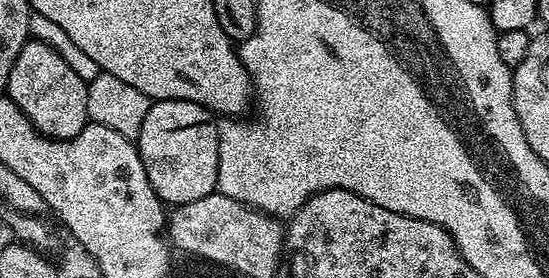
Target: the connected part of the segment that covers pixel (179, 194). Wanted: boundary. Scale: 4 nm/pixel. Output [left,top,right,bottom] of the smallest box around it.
[137,100,219,206]

